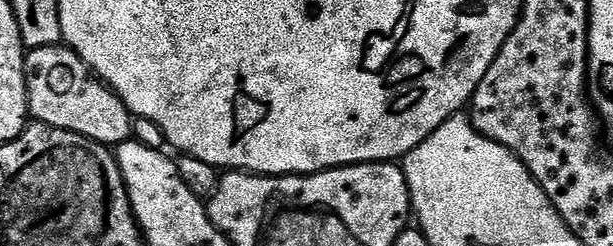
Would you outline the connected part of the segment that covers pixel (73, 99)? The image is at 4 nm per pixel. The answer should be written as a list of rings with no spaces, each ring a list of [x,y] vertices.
[[[56,46],[30,49],[25,56],[25,71],[27,73],[27,106],[30,115],[38,123],[48,124],[54,128],[64,128],[108,146],[118,146],[124,140],[132,139],[133,113],[123,104],[123,99],[118,94],[96,79],[91,69],[83,63],[83,59],[70,48]]]

